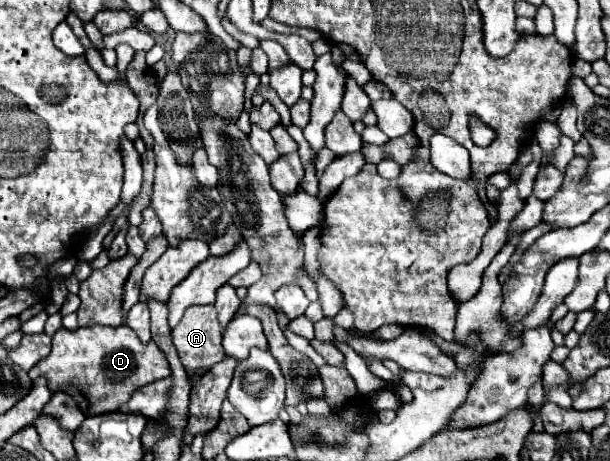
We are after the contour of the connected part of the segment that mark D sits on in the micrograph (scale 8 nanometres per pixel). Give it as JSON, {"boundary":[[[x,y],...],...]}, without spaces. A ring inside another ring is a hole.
{"boundary":[[[90,325],[80,327],[78,331],[56,331],[56,335],[52,337],[52,353],[46,359],[38,361],[28,371],[28,375],[32,379],[44,377],[52,393],[64,391],[72,395],[80,411],[90,417],[116,411],[118,405],[126,403],[126,399],[130,399],[130,395],[138,387],[168,377],[170,367],[154,341],[144,345],[126,325]],[[84,385],[88,395],[84,395]]]}

